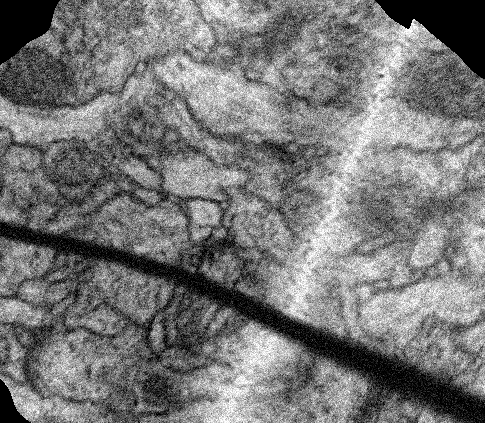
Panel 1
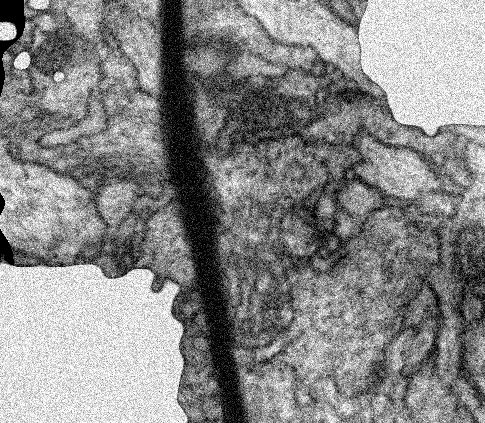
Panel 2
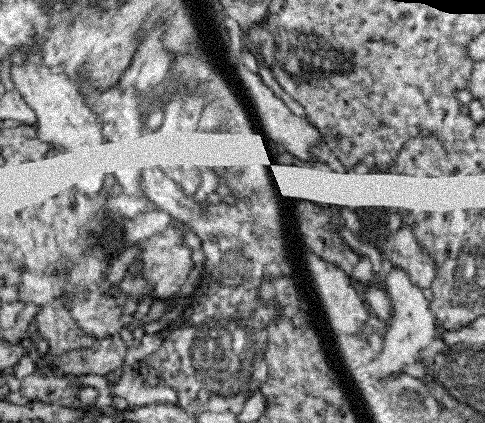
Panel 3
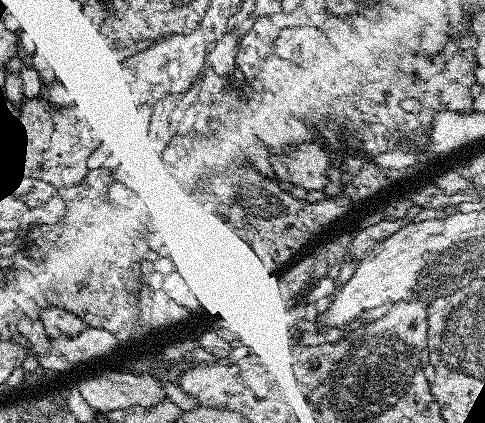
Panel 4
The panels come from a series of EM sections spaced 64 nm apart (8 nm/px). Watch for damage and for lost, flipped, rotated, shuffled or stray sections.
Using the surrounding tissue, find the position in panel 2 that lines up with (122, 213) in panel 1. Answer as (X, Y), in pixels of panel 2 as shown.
(420, 249)

